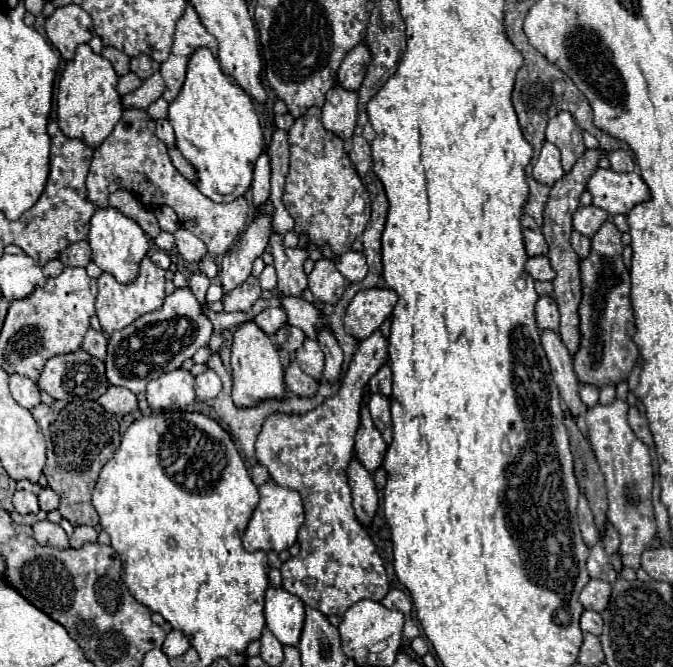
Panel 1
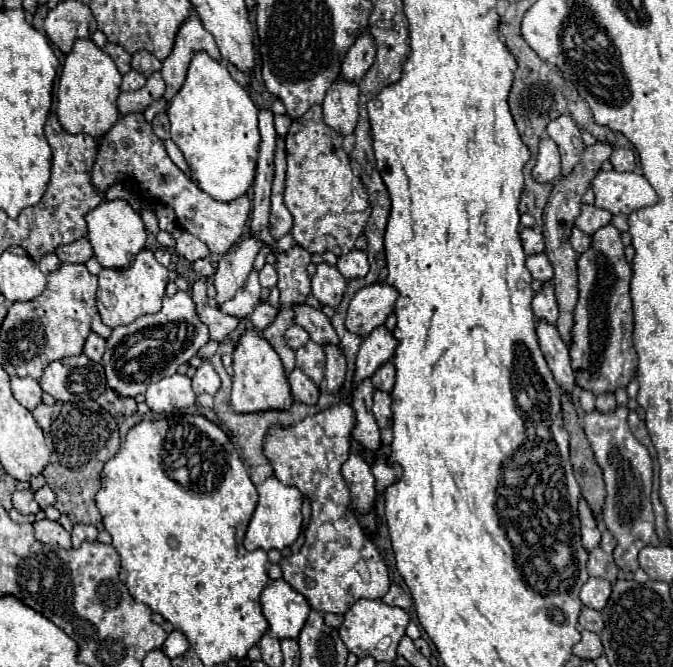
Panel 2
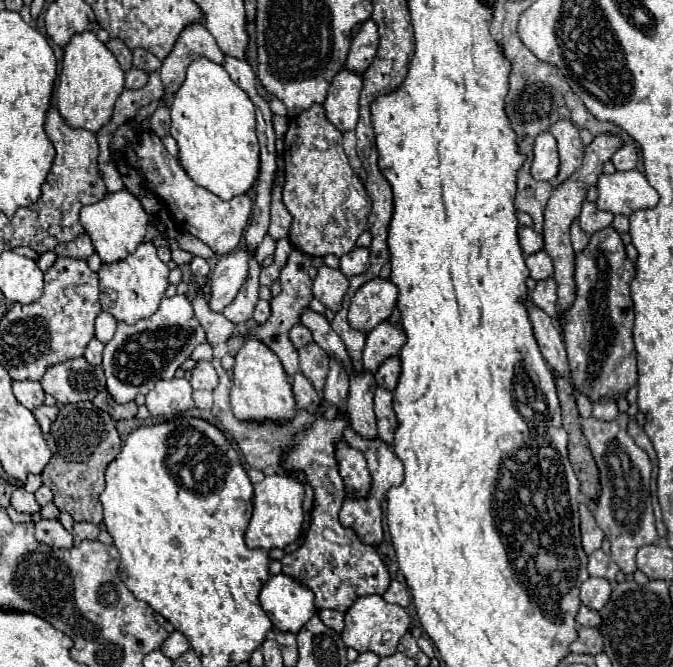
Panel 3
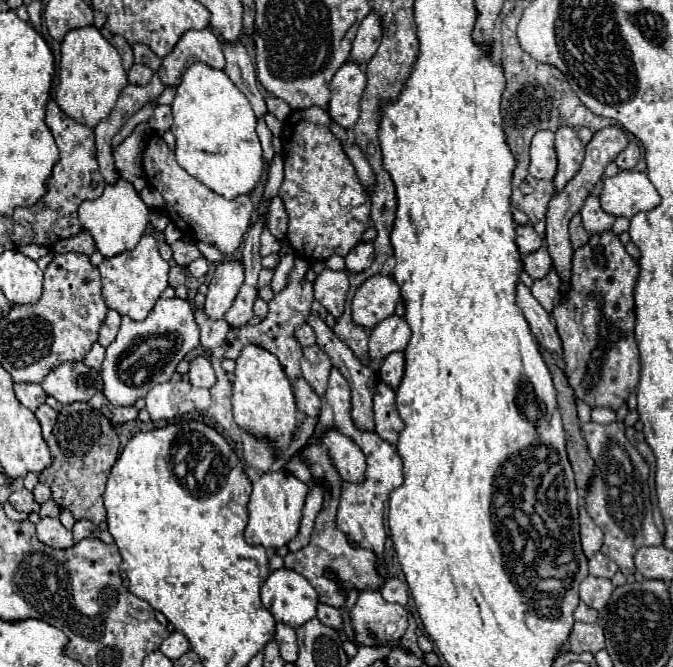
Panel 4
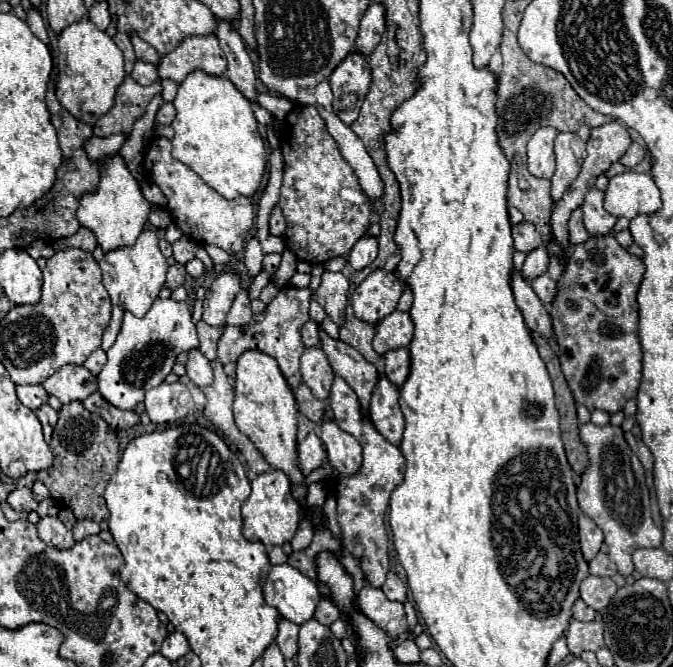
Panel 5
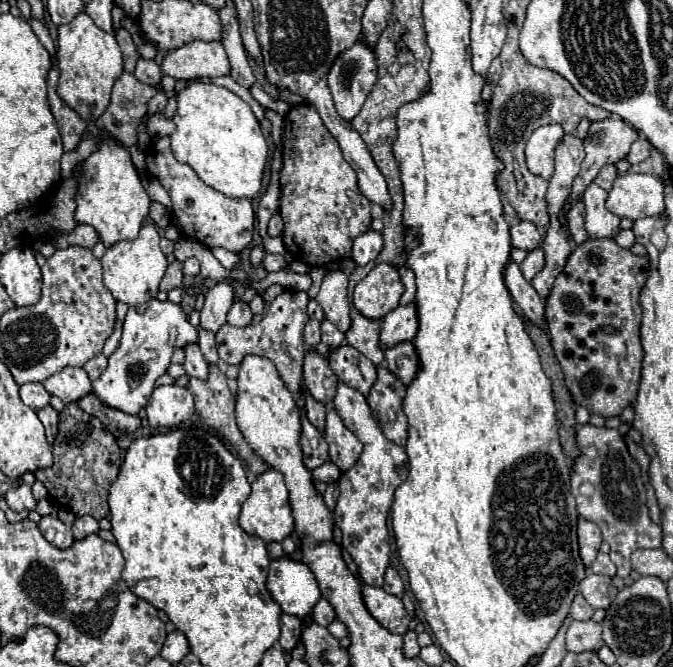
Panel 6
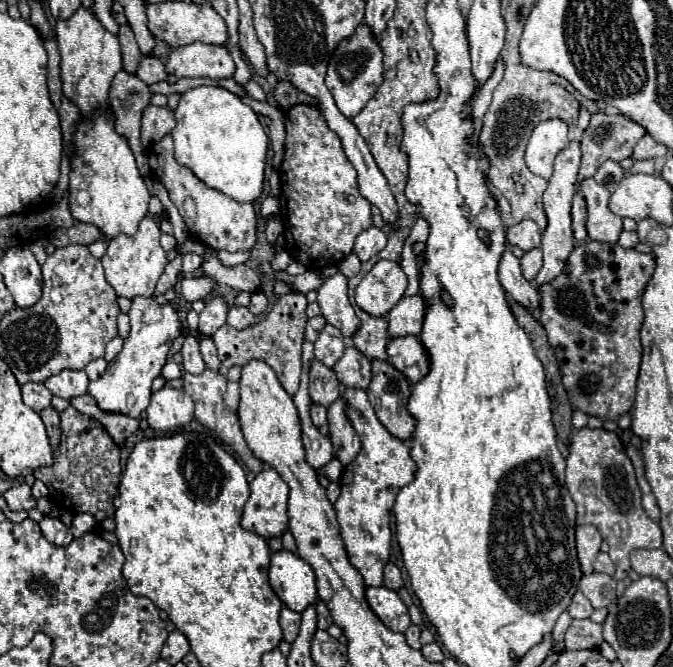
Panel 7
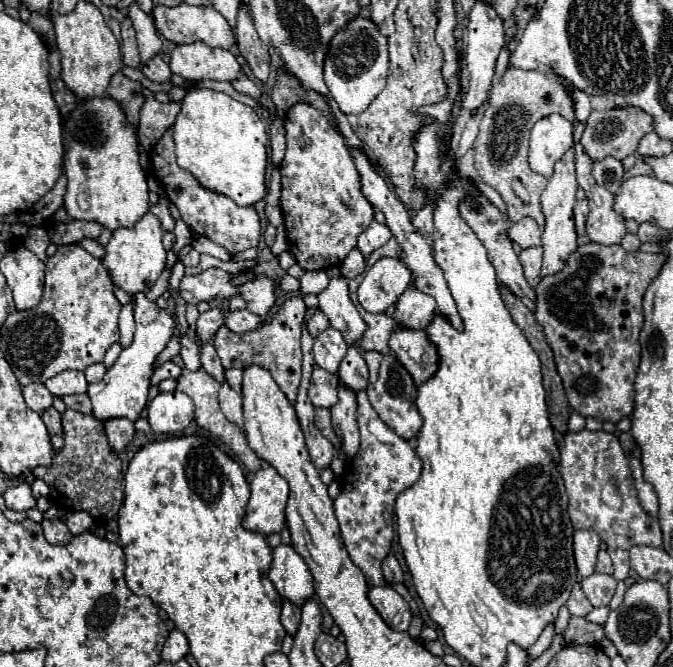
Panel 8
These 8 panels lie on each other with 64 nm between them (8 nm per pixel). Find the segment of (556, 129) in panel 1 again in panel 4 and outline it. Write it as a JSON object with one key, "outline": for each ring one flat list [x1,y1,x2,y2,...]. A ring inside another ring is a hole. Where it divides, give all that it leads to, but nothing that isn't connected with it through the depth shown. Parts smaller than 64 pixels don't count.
{"outline":[[560,126,556,132,556,154,558,154,558,172,554,186,560,192,566,182,580,170,584,160,584,144,578,138,578,132,572,126]]}

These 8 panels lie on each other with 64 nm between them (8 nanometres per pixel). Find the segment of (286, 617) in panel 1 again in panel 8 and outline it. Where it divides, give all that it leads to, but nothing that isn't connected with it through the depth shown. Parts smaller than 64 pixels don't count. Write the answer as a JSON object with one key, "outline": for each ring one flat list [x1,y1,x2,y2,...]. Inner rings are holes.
{"outline":[[280,544,278,548,274,548,272,556,274,556,274,560,270,564,270,580,272,580,272,584,276,586,276,590,278,590,278,594,282,598,292,600,292,604,296,604,296,606,302,606,306,600,310,600,314,596,314,578,312,578,310,568,296,554,296,550,292,546,286,546,286,544]]}

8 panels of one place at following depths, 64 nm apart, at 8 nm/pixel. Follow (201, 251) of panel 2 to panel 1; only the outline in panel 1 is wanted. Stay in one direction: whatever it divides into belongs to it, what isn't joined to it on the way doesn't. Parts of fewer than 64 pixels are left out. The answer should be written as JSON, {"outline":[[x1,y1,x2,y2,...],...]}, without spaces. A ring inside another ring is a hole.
{"outline":[[174,234,176,250,186,262,198,262,206,256,206,246,194,234]]}

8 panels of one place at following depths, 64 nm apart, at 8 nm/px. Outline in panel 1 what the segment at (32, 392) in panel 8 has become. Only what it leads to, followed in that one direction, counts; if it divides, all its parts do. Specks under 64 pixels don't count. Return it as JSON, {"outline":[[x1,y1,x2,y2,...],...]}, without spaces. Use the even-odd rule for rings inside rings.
{"outline":[[10,374,10,394,12,398,32,410,34,406,40,404,40,392,38,392,38,386,34,380,30,380,28,376,22,376,22,374]]}

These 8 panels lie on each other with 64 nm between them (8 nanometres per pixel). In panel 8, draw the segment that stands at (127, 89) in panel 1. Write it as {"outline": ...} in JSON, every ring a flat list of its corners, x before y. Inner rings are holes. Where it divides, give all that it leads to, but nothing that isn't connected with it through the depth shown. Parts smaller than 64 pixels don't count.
{"outline":[[154,56,152,60,148,60,144,66,142,66,142,74,152,80,152,82,168,82,172,72,168,68,168,64,160,58,160,56]]}

